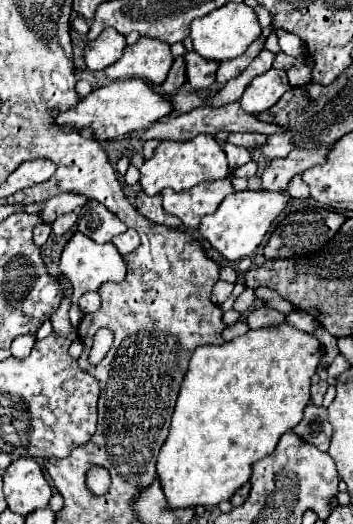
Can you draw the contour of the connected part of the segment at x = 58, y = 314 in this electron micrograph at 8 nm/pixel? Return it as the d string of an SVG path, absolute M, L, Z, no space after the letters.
M65 297L61 301L61 305L57 307L57 311L51 315L51 323L53 323L53 331L57 331L59 335L67 335L73 331L73 325L69 323L69 317L67 317L67 311L71 307L71 297Z

